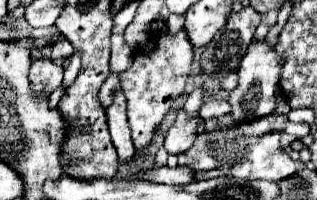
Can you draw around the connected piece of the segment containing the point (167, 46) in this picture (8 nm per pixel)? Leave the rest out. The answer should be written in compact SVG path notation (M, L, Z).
M180 28L176 34L158 34L152 36L142 54L134 54L134 62L126 72L120 72L120 84L128 102L128 124L132 130L132 142L136 150L142 150L150 144L156 126L164 120L170 104L176 96L184 92L186 78L190 74L190 64L194 58L194 46L186 36L186 30Z

